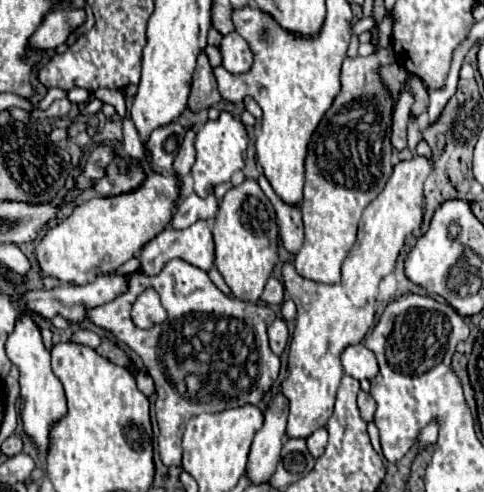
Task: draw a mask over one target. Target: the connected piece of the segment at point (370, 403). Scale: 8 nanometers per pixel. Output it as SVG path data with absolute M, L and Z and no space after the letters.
M360 390L360 394L358 394L358 408L362 412L362 420L364 422L372 422L372 416L374 416L374 410L376 410L376 402L370 396L370 392Z

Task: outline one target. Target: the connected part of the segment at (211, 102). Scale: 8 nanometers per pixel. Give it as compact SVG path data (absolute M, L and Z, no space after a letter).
M200 54L196 72L194 72L194 80L192 80L190 98L188 98L188 110L198 112L202 108L216 106L220 100L222 100L222 96L218 92L218 84L216 84L216 76L212 72L212 66L208 64L206 54Z

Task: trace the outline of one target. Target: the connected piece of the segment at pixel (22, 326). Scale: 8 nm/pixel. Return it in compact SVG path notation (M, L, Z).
M22 314L16 320L14 332L6 340L6 356L20 370L20 400L22 400L22 422L24 430L38 448L48 450L48 430L50 424L66 414L66 398L60 380L50 368L50 352L42 342L40 328L32 314Z

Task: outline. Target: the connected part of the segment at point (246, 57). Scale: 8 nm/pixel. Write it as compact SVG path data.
M230 32L220 42L222 52L222 66L232 74L248 72L252 66L252 52L246 44L246 40L238 32Z

